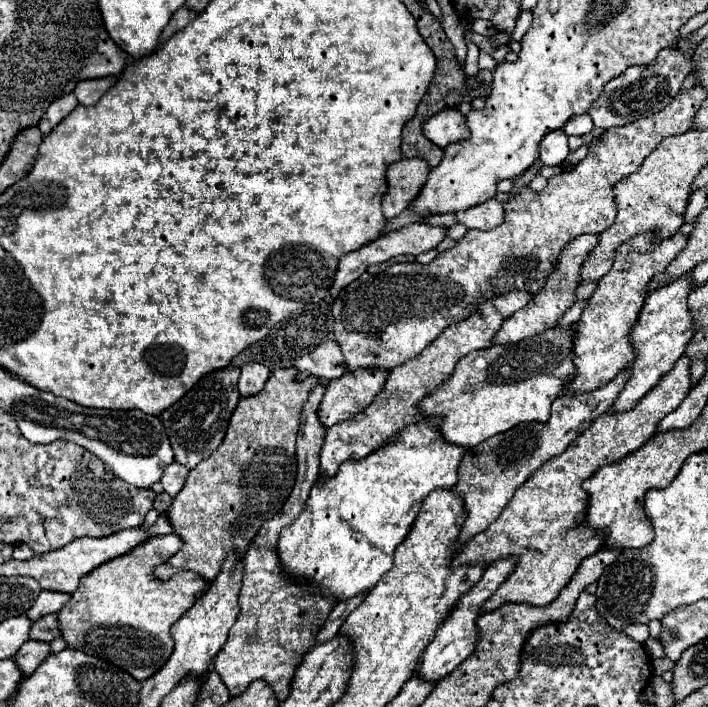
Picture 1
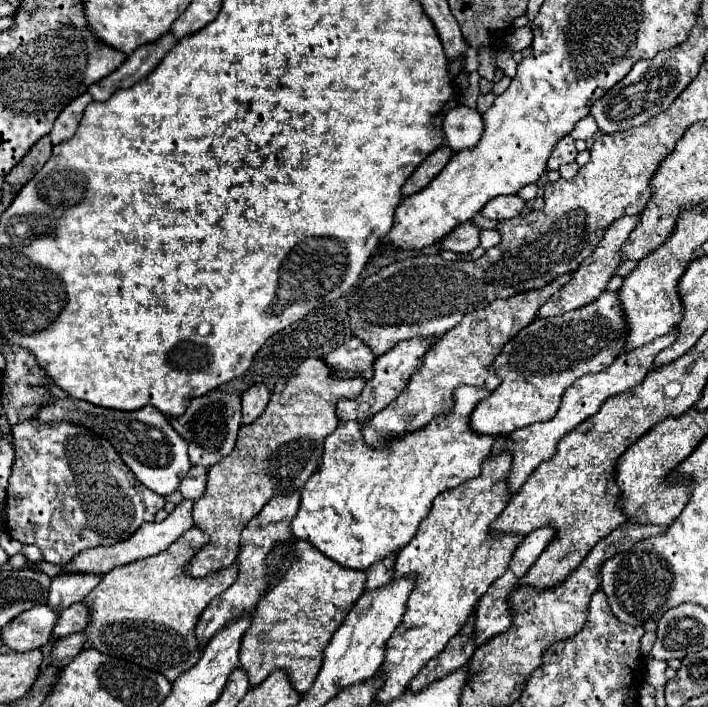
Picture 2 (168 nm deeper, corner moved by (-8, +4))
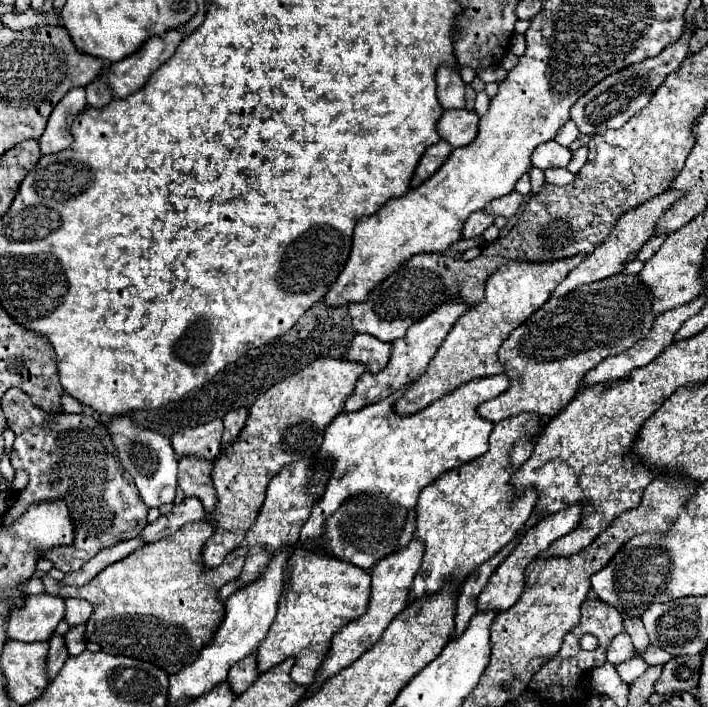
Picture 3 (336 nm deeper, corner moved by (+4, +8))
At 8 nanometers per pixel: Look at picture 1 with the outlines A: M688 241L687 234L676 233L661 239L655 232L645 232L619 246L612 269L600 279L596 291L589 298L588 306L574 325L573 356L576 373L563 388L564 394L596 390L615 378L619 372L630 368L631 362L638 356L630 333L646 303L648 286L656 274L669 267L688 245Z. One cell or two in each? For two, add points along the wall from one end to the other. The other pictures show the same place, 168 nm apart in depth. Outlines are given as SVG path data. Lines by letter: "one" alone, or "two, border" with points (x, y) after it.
A: one

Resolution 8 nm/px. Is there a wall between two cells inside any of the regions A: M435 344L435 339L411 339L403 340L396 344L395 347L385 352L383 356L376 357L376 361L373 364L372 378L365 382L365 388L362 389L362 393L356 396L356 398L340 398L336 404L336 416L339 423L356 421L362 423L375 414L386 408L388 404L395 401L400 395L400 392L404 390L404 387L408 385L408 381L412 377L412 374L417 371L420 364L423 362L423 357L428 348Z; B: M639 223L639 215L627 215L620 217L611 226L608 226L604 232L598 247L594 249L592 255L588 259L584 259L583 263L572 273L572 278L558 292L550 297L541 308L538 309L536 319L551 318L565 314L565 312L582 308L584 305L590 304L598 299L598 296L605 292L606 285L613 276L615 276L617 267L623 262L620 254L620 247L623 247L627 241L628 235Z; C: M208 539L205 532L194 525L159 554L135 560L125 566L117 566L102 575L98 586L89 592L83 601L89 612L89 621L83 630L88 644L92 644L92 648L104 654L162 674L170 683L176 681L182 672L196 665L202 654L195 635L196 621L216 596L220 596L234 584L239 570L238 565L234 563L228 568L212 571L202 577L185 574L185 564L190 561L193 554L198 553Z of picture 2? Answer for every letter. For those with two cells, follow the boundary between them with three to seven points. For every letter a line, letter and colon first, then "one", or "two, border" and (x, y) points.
A: one
B: one
C: one

